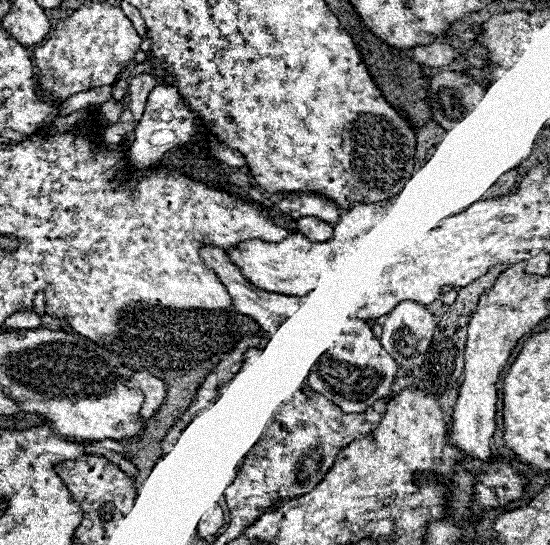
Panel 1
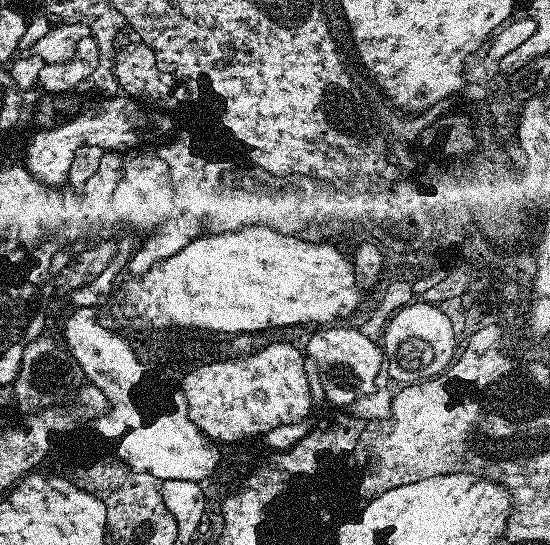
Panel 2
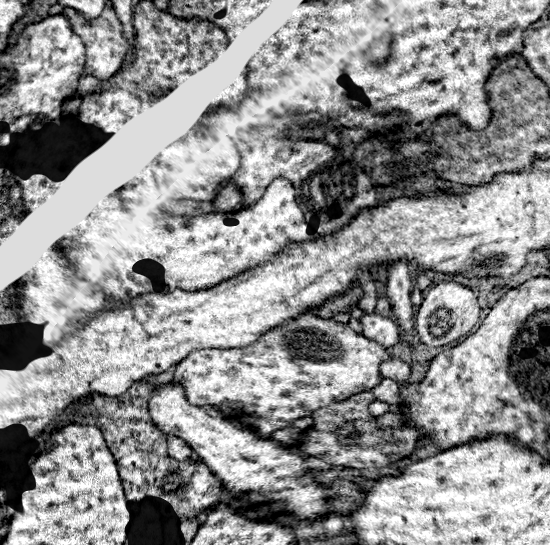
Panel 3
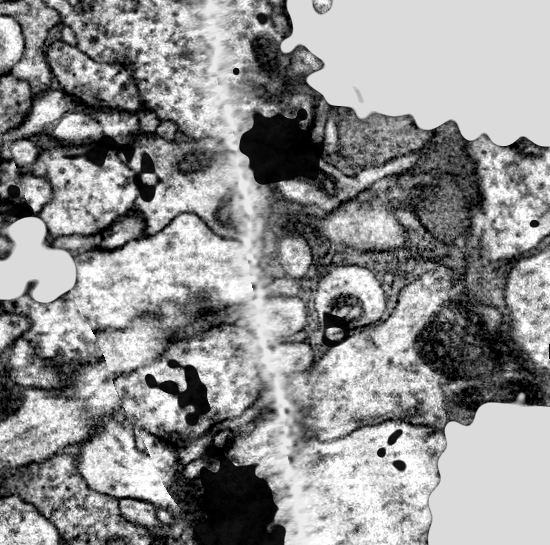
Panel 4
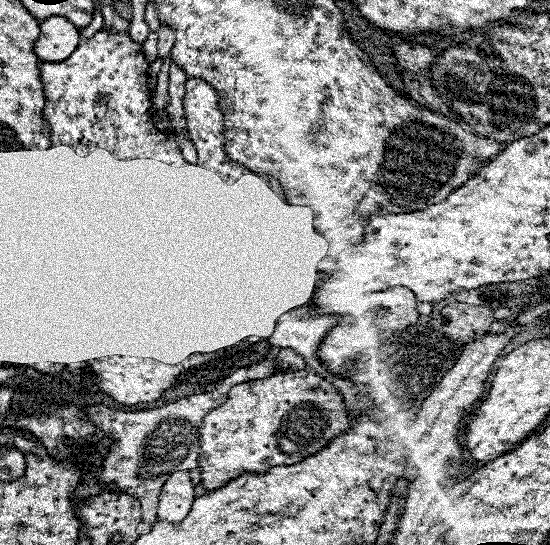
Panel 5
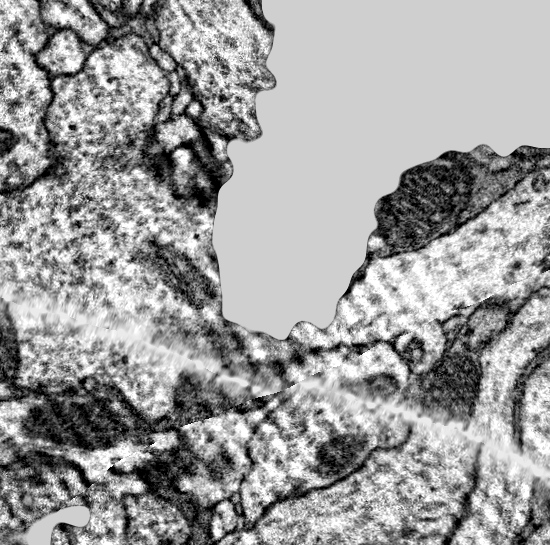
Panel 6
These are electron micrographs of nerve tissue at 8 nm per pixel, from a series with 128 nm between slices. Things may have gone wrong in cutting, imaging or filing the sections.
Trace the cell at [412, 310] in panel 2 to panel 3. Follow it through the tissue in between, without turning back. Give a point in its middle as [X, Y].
[466, 314]

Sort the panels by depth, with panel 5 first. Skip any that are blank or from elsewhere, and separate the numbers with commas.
5, 6, 1, 2, 4, 3

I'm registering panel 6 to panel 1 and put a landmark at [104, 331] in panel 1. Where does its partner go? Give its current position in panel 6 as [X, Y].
[148, 388]

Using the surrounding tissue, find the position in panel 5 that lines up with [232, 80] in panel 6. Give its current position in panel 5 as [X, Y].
[208, 39]

